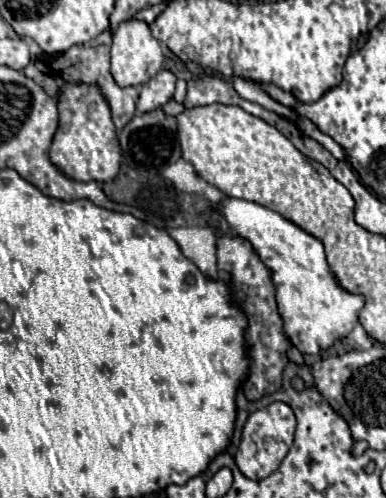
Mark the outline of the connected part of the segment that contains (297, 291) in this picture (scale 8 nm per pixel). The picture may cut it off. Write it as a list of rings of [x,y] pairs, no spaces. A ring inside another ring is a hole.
[[[223,198],[213,210],[225,216],[225,222],[231,226],[231,234],[245,238],[271,272],[277,308],[283,318],[283,332],[301,354],[315,356],[321,350],[327,350],[357,324],[357,314],[365,300],[363,296],[349,294],[339,288],[325,264],[323,244],[317,238],[285,220],[281,214],[255,202]]]

